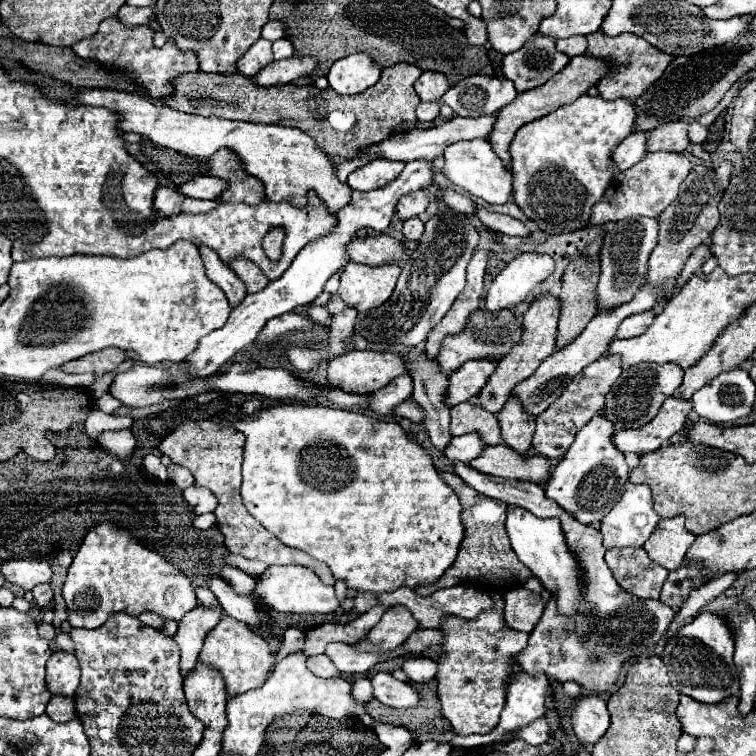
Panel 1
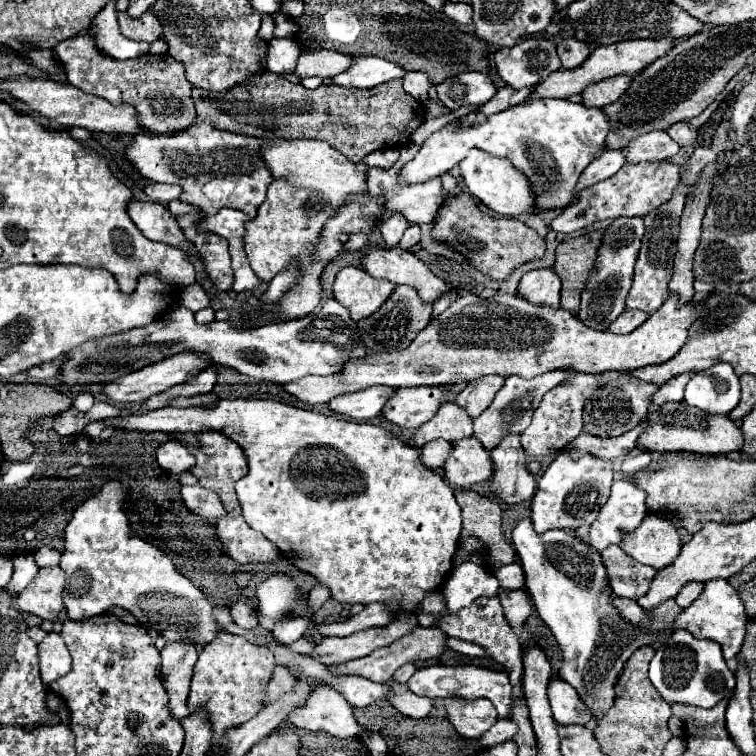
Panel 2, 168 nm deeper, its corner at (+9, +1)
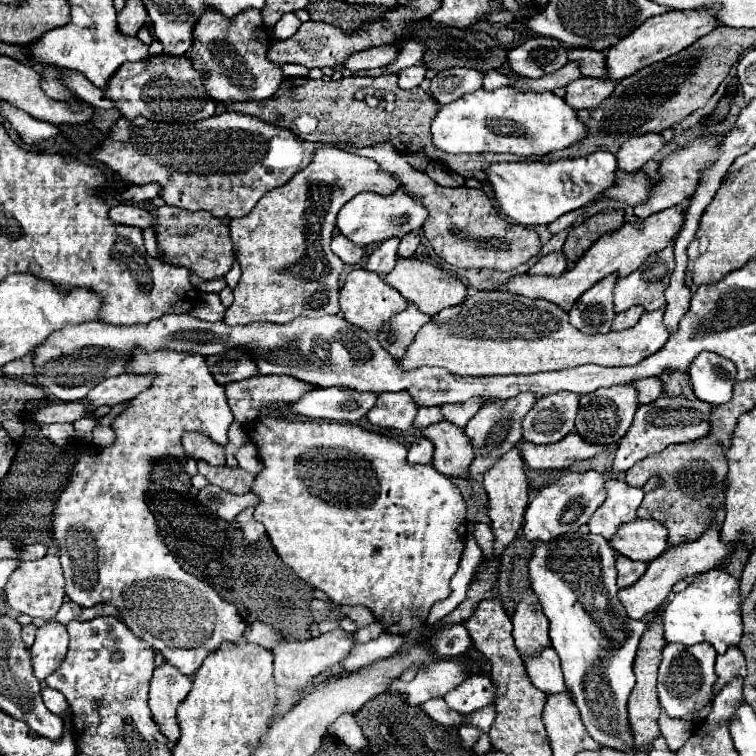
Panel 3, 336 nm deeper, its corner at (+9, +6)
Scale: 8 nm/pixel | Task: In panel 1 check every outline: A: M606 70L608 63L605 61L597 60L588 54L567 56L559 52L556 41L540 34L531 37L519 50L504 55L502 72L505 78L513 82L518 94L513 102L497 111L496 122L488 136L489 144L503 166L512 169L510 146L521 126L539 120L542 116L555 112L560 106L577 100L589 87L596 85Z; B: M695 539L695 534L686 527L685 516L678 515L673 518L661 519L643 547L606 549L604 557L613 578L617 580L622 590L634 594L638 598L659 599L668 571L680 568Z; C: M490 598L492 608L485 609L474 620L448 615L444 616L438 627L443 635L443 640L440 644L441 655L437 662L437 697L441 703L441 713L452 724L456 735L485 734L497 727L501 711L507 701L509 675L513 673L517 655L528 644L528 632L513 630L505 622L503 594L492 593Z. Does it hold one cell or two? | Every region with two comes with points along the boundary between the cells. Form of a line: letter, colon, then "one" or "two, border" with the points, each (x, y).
A: two, border (570, 57), (561, 69), (543, 83), (518, 93)
B: two, border (643, 547), (644, 551), (654, 561), (668, 570)
C: one

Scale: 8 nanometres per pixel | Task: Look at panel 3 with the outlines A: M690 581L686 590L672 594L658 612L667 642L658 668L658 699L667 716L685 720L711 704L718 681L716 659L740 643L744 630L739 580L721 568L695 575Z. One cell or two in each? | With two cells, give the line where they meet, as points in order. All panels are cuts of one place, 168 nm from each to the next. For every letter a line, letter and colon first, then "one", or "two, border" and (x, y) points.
A: two, border (667, 643), (669, 641), (676, 641), (685, 645), (691, 645), (704, 640), (719, 654)

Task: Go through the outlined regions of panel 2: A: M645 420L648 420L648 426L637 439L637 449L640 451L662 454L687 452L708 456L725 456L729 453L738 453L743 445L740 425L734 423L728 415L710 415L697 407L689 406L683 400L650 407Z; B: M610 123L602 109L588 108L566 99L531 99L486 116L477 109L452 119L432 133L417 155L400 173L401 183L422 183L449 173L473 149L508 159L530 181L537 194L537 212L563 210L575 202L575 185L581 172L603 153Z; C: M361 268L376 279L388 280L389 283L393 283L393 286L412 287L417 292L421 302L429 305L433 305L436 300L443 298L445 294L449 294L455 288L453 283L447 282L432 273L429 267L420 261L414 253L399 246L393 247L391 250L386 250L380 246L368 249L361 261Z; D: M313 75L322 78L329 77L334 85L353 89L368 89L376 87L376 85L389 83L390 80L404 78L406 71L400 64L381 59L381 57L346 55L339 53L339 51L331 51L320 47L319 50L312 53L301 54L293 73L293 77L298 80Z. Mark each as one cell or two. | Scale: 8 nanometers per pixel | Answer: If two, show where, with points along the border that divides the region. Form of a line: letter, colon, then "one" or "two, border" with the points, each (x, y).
A: one
B: one
C: one
D: two, border (355, 56), (351, 65), (346, 70), (331, 78)

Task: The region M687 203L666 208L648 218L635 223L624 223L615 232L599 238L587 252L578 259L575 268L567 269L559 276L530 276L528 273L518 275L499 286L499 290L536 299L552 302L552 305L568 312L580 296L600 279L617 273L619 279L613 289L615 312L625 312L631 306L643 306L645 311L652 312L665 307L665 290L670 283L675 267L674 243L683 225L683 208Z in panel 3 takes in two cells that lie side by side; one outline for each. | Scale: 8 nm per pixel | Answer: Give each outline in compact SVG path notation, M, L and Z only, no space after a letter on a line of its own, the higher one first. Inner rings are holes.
M686 202L681 203L681 205L656 212L656 214L652 214L644 220L639 219L639 222L624 223L619 230L599 238L582 255L582 258L578 259L575 268L567 269L566 272L560 273L559 276L530 276L530 274L524 273L499 286L499 290L520 294L532 299L541 298L568 312L572 305L576 303L576 300L600 279L612 273L617 273L619 277L628 276L628 274L638 270L644 264L648 255L659 252L671 240L675 239L683 225L683 208L686 205Z
M675 239L659 252L648 255L638 270L619 277L613 289L615 312L625 312L631 306L643 306L652 312L665 307L665 290L675 267Z

